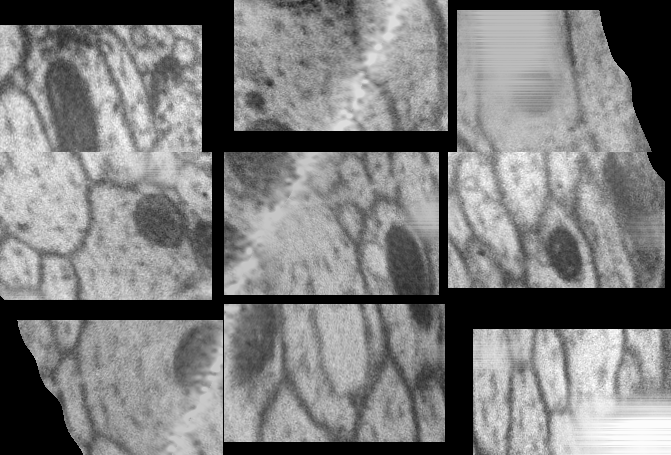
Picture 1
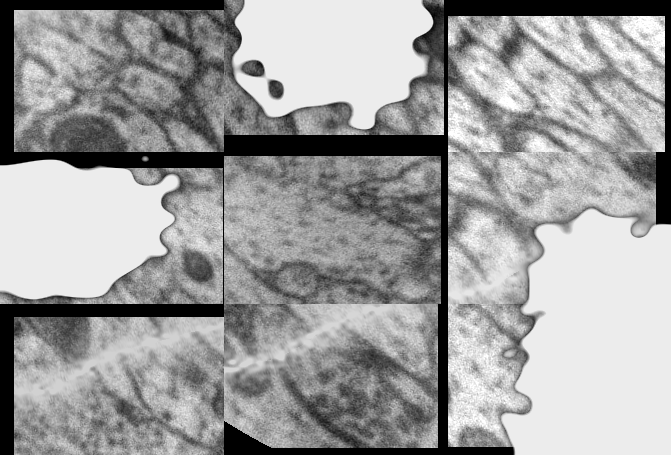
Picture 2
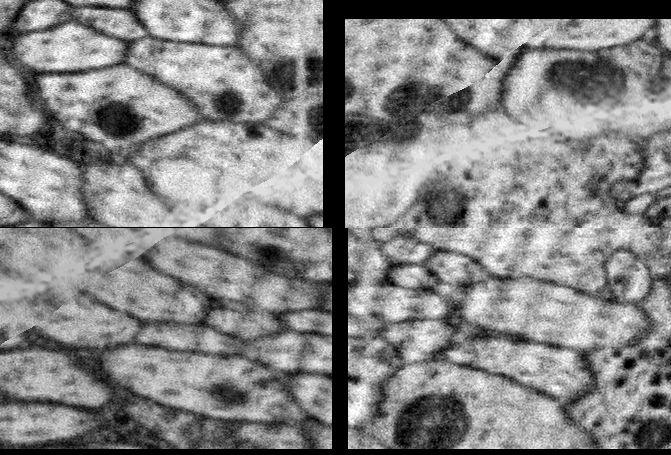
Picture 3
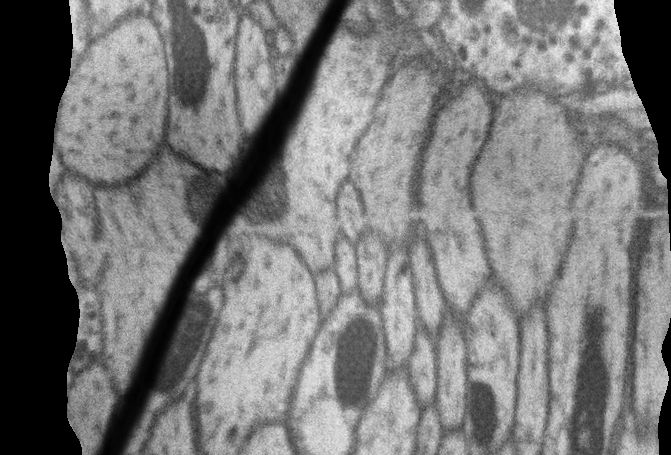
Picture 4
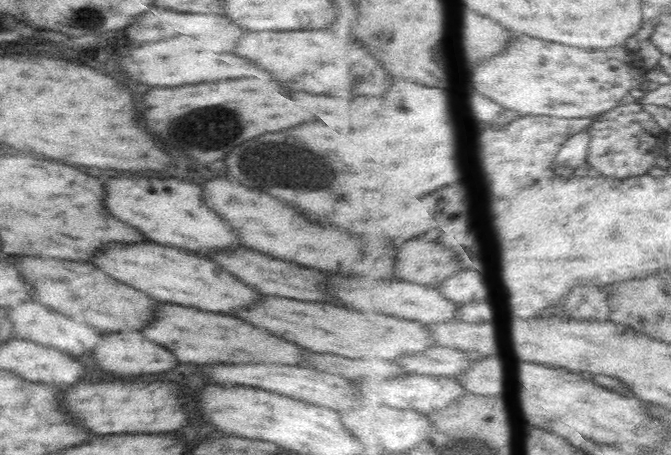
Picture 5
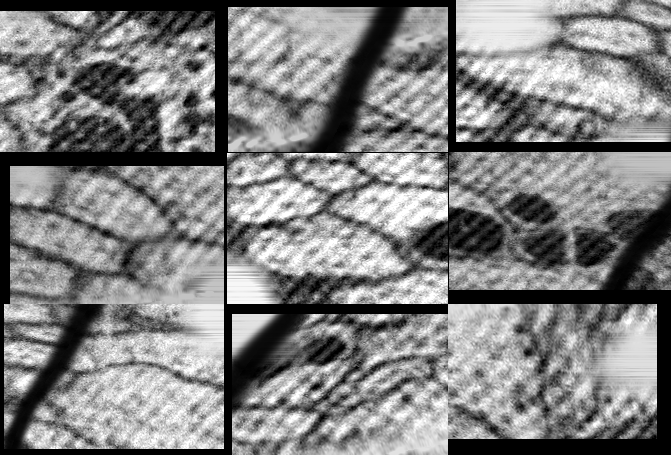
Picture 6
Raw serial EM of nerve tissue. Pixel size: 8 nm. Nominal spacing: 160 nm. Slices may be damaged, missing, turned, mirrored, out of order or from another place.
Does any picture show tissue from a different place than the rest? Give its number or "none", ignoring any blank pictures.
none

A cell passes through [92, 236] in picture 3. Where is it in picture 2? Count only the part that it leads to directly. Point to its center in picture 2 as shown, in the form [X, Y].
[630, 62]

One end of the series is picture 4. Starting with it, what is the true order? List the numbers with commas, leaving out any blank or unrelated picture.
4, 6, 1, 3, 2, 5

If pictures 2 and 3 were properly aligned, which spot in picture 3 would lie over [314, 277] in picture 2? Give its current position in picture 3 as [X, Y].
[652, 278]

